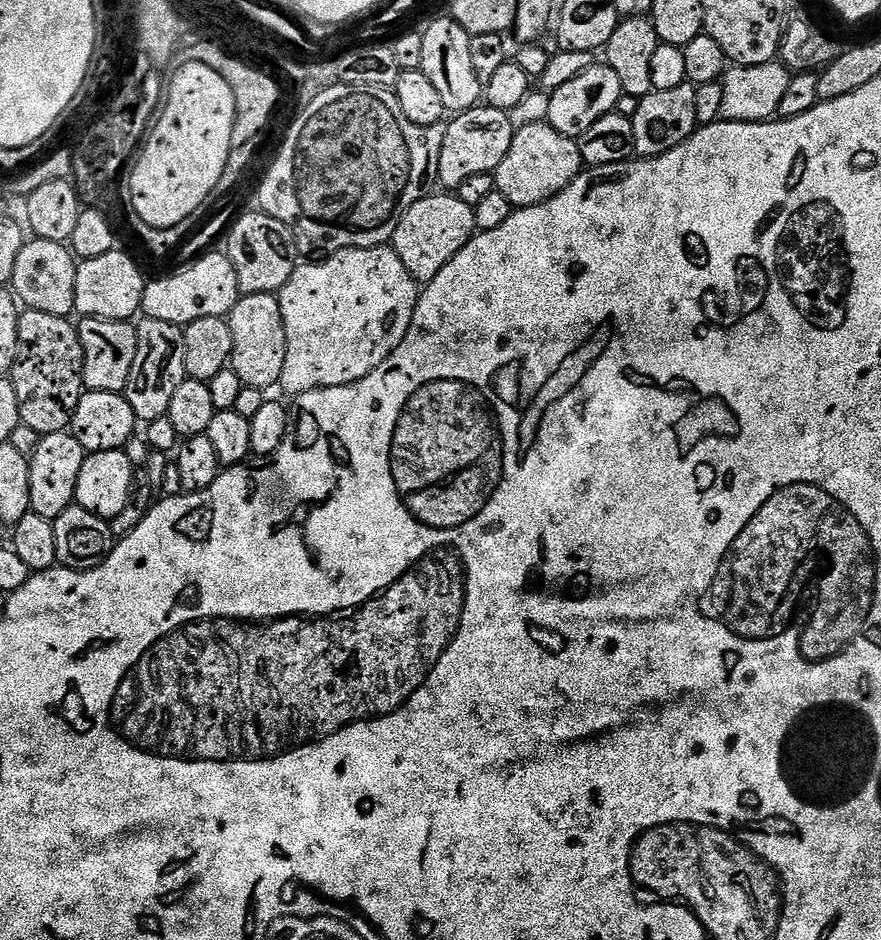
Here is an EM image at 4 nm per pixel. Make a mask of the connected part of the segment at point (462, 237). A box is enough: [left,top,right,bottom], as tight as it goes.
[390,194,478,285]

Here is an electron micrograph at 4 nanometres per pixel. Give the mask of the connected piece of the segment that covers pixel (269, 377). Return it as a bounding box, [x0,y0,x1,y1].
[226,294,288,390]

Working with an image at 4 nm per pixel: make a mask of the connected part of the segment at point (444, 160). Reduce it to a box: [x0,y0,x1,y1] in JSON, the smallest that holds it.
[438,106,516,190]

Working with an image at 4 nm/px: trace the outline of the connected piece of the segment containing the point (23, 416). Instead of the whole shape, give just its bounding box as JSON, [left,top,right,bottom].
[11,310,86,436]

